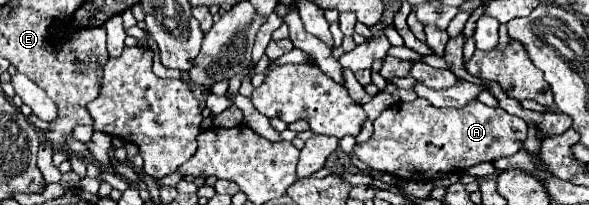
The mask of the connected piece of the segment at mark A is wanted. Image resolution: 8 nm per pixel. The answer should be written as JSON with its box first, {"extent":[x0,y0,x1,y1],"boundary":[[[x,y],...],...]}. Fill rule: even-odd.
{"extent":[354,99,526,179],"boundary":[[[426,99],[394,103],[374,119],[374,133],[368,141],[356,143],[354,157],[372,169],[392,173],[398,179],[438,179],[442,173],[462,173],[482,161],[496,161],[518,153],[526,141],[524,119],[506,113],[502,107],[488,107],[480,101],[452,109],[434,107]]]}

